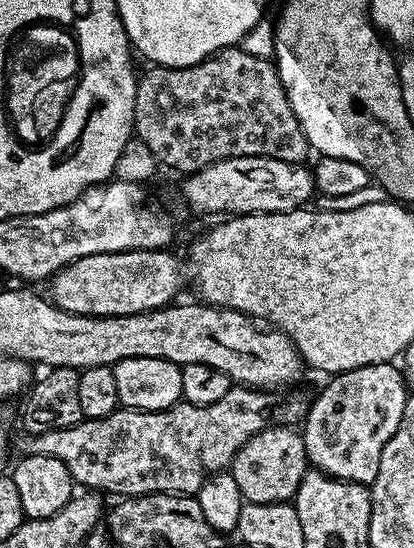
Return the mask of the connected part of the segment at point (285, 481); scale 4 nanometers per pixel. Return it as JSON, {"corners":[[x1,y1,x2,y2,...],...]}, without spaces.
{"corners":[[270,425,268,429,262,429,257,435,253,435,253,439,249,439,249,443,245,443,241,451,237,451,237,455,231,460,229,472,233,475,233,479,237,479,237,487,241,487,244,502,281,503,286,501,291,503,294,502,297,487,301,487,301,479,307,474,308,468,309,462,302,432,298,428,286,425]]}

